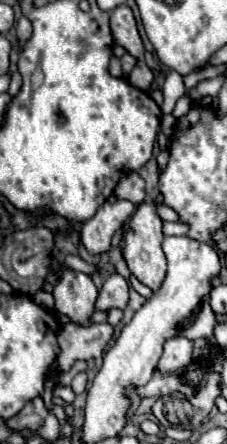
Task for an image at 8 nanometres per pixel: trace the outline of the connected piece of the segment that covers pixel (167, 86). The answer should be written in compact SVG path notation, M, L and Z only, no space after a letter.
M170 71L164 85L162 85L162 93L164 93L164 105L162 105L162 113L170 115L174 109L174 101L178 101L184 95L184 87L180 87L180 73Z

